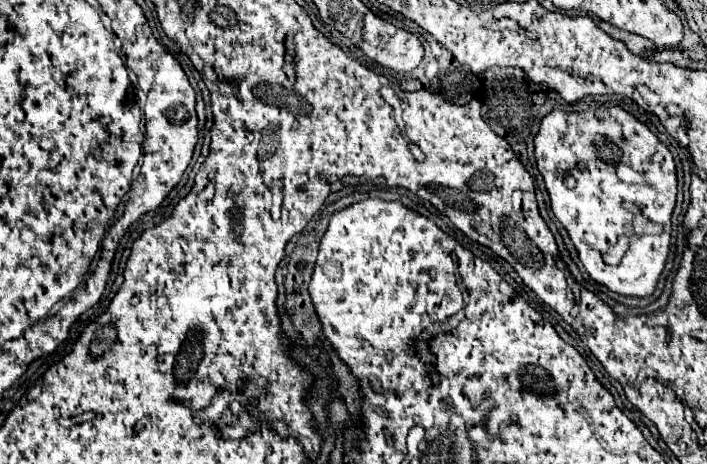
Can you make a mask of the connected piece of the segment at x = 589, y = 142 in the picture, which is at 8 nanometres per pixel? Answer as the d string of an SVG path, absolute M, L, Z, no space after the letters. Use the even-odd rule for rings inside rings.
M613 106L610 115L605 107L599 107L596 115L592 111L564 113L554 109L542 119L540 131L534 137L534 157L550 195L552 213L564 225L588 275L620 295L650 295L656 289L668 257L670 217L677 199L676 166L670 151L644 123L621 107ZM594 251L598 251L600 257L594 257Z

